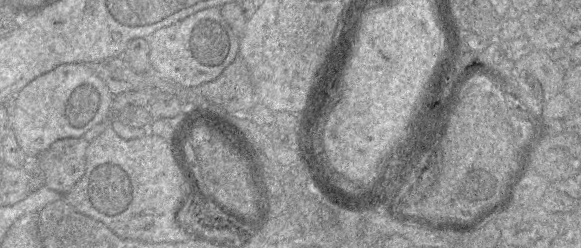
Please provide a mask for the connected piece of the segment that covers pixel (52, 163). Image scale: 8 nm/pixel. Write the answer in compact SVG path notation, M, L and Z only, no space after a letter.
M84 138L60 139L36 158L47 188L61 195L73 188L84 175L88 144Z

